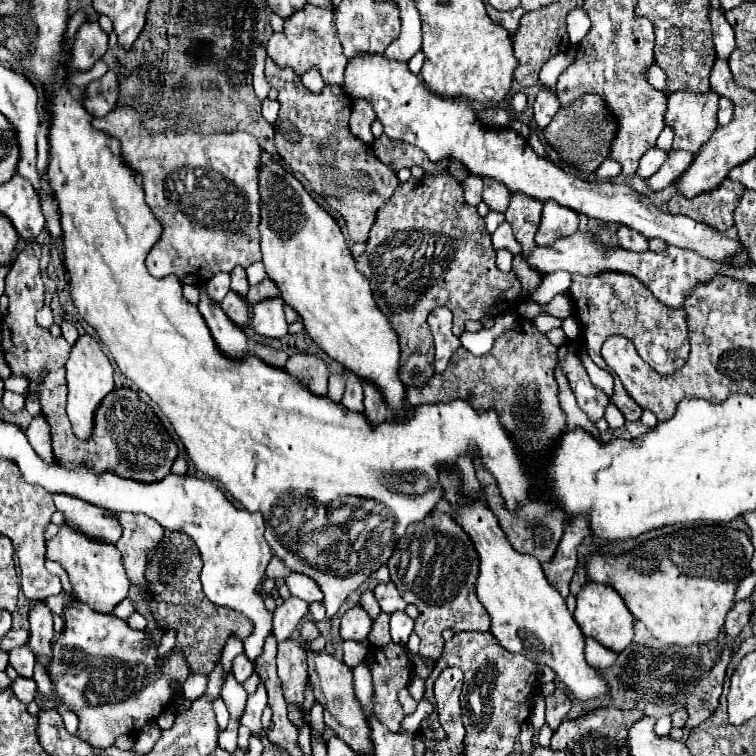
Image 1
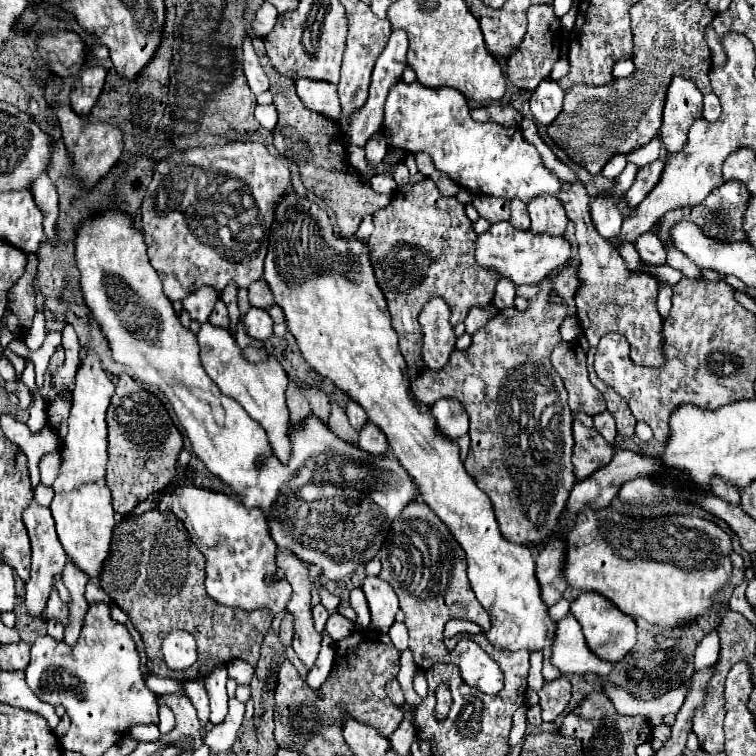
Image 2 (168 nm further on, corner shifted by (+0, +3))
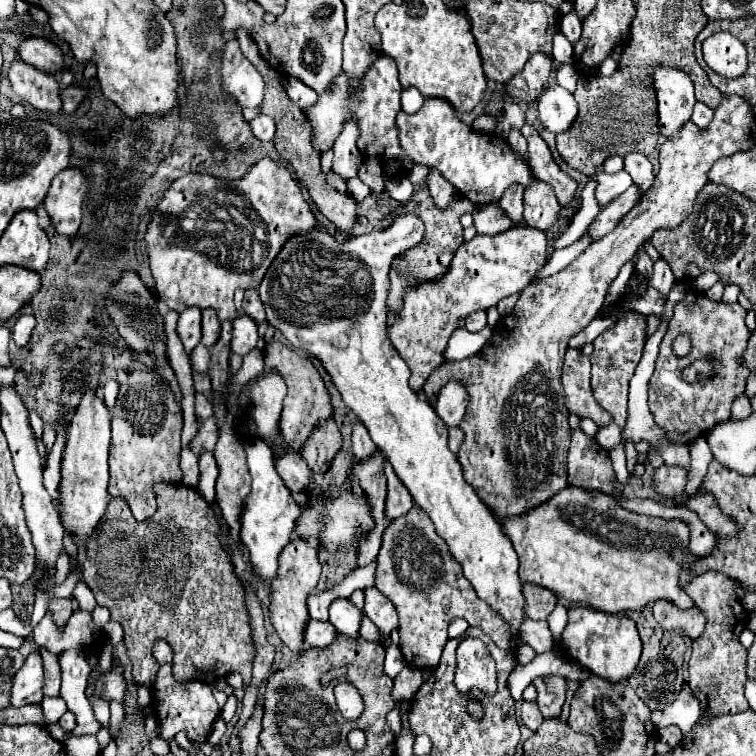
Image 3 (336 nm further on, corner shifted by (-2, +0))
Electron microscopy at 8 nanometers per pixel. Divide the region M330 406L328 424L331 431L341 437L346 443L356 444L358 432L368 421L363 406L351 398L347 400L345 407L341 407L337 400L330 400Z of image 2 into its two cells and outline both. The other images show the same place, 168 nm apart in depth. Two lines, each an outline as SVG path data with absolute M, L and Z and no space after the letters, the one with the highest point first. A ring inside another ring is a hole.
M350 398L347 400L344 411L348 417L351 427L360 432L363 428L363 425L365 425L365 422L368 421L367 414L363 406L359 405L359 403L356 403Z
M330 400L330 406L328 424L331 431L341 437L346 443L356 444L358 441L358 431L349 424L344 407L341 407L337 400Z

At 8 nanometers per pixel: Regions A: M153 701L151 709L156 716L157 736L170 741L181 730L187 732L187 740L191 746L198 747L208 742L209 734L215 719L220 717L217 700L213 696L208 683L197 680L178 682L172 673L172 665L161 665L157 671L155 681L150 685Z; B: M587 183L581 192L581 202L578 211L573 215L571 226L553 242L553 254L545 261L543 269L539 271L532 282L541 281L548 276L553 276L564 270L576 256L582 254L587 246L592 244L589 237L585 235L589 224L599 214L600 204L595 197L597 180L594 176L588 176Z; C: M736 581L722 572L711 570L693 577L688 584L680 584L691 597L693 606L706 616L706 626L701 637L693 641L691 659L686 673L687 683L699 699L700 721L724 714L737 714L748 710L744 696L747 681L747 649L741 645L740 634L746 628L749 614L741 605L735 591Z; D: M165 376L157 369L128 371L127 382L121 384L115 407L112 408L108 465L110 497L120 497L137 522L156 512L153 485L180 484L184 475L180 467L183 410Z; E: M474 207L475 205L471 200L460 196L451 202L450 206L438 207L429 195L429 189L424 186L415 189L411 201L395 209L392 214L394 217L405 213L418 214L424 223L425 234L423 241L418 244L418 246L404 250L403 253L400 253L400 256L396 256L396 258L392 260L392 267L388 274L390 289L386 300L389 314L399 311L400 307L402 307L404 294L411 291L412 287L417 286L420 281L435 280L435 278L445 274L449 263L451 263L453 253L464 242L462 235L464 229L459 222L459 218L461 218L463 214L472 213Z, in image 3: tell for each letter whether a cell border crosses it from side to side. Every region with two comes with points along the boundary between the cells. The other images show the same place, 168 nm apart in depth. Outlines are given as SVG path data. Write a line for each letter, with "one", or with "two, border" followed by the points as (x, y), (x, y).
A: one
B: two, border (584, 235), (581, 235), (573, 243), (554, 250)
C: one
D: one
E: one

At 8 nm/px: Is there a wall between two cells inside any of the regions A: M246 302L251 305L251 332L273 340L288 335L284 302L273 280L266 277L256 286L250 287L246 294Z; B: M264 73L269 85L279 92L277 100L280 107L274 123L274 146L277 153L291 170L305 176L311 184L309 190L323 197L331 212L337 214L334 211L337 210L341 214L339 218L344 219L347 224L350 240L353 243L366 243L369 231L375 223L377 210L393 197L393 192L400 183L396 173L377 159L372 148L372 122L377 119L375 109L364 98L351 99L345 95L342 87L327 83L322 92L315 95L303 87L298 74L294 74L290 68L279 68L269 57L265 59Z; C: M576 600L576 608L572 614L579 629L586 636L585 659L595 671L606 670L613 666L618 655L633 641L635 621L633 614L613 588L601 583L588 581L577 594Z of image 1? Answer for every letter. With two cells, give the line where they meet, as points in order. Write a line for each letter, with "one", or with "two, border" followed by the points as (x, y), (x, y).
A: two, border (279, 297), (270, 297), (256, 301), (251, 306)
B: two, border (352, 99), (348, 129), (371, 146)
C: two, border (586, 637), (590, 636), (596, 639), (618, 654)

